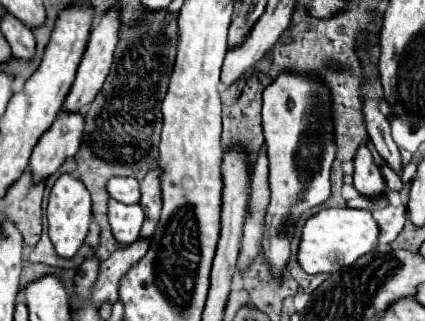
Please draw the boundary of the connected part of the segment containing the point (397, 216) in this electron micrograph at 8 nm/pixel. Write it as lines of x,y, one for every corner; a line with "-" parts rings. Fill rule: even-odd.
387,204
381,210
373,212
375,222
379,222
379,246
383,244
391,244
399,232
403,230
405,222
407,222
407,214
405,214
405,206
391,206

